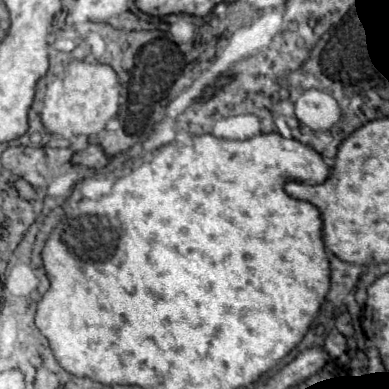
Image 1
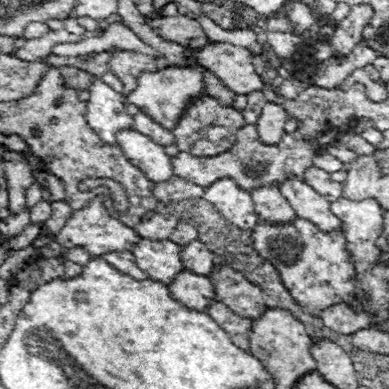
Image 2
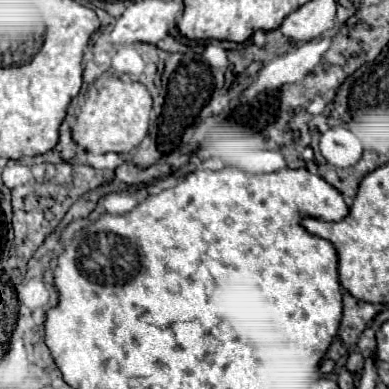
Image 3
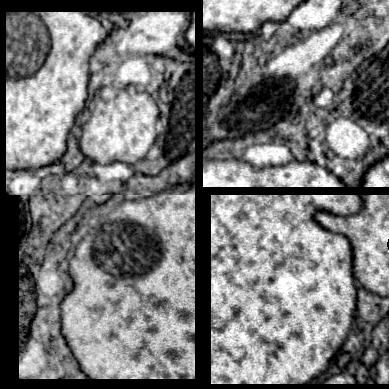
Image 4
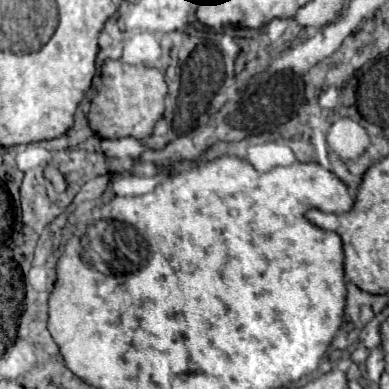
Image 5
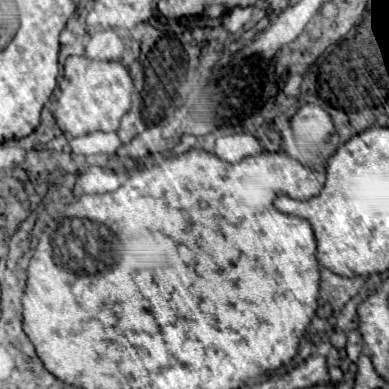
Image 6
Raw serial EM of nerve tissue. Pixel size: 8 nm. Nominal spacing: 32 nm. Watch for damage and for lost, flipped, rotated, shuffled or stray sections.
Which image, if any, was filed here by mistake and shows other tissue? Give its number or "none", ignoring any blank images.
2

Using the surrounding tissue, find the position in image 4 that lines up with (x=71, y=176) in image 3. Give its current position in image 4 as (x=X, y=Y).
(x=76, y=187)

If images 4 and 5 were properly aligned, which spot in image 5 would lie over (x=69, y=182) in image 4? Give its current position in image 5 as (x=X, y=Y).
(x=75, y=157)

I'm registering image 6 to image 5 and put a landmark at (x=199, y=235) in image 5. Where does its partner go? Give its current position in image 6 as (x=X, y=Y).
(x=171, y=229)

